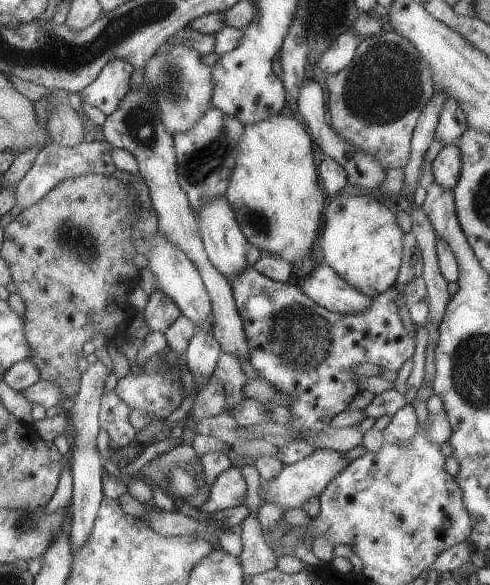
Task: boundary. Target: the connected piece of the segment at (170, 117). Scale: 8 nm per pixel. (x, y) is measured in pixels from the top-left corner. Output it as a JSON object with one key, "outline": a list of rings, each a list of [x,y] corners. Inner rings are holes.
{"outline":[[[164,43],[147,61],[143,84],[149,88],[159,108],[159,118],[173,136],[189,131],[213,106],[214,81],[212,67],[204,64],[202,54],[192,45]]]}

